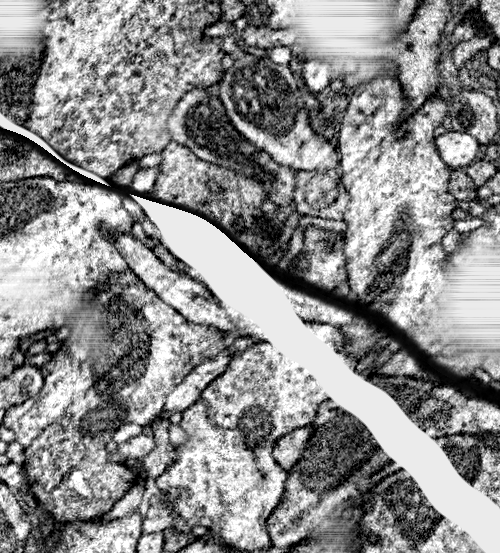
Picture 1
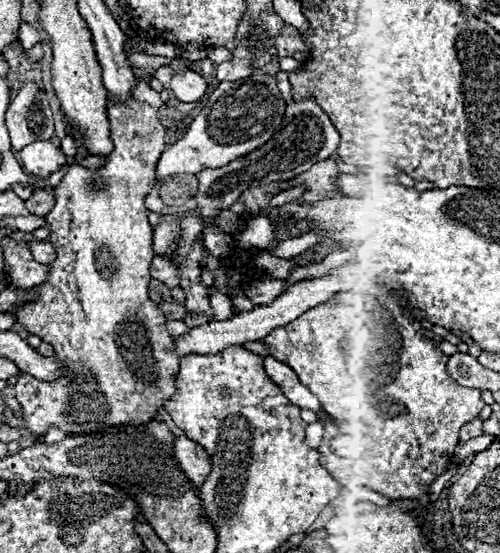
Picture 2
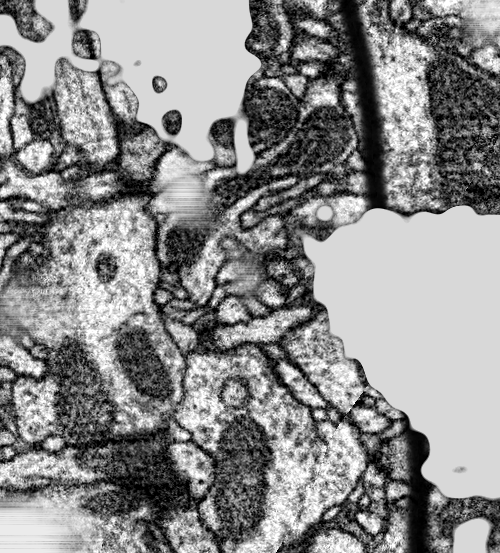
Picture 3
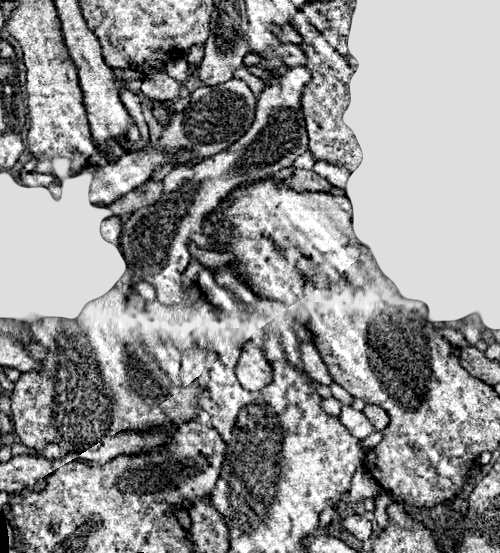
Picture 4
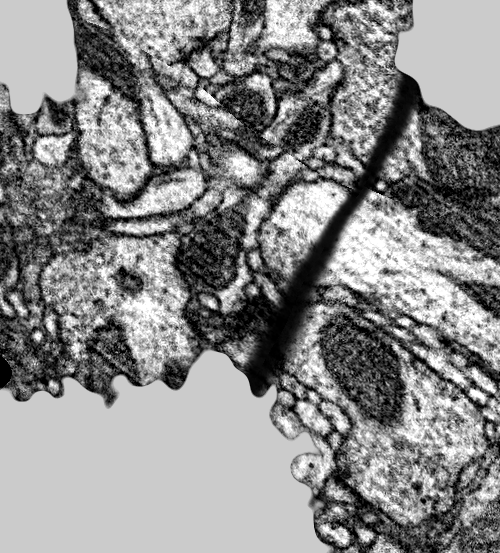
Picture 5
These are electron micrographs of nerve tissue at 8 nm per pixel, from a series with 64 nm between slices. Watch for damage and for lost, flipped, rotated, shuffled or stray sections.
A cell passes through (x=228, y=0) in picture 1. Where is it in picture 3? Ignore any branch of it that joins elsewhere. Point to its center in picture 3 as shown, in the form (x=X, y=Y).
(x=311, y=49)

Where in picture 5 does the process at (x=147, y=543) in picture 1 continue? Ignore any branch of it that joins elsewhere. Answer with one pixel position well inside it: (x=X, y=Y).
(x=340, y=536)

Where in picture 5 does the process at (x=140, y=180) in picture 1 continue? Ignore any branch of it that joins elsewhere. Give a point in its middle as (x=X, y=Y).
(x=337, y=174)

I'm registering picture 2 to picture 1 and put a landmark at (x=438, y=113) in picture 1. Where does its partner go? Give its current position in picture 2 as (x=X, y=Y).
(x=65, y=123)

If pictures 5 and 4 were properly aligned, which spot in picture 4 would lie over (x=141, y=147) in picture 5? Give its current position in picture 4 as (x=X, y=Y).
(x=85, y=139)

